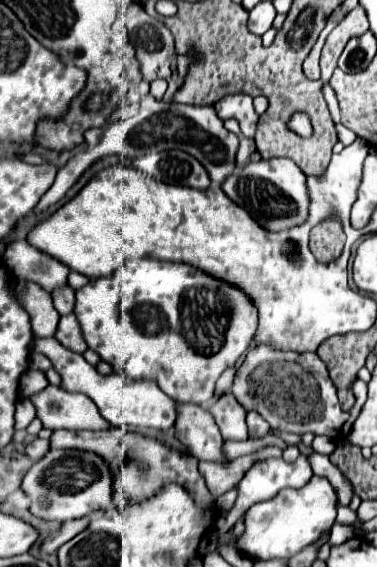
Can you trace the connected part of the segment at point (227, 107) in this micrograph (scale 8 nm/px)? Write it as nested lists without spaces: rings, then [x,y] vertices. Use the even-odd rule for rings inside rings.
[[[236,94],[236,96],[224,96],[214,104],[218,116],[222,120],[236,118],[240,122],[242,134],[246,138],[254,138],[256,134],[256,124],[258,124],[258,114],[254,112],[252,98],[246,94]]]

